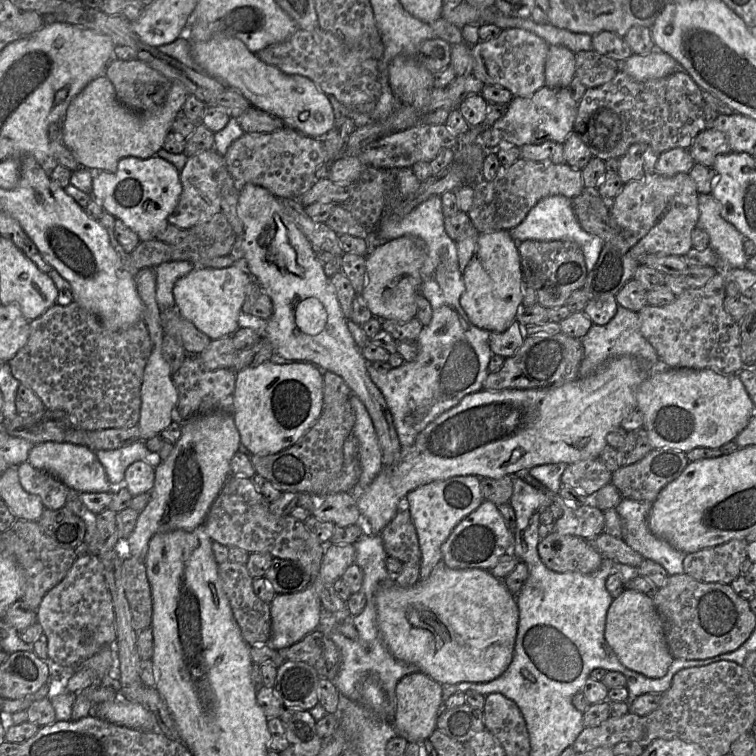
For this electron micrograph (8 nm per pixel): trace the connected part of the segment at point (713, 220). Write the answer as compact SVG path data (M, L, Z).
M711 193L699 194L699 218L696 228L709 235L709 246L720 259L718 269L723 267L744 269L748 256L743 242L744 236L720 214L720 205Z

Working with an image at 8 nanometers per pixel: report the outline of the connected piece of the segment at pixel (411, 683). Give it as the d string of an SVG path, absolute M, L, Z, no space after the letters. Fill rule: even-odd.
M423 672L404 676L396 687L396 711L393 727L398 736L409 742L422 743L437 729L437 720L443 709L443 686Z

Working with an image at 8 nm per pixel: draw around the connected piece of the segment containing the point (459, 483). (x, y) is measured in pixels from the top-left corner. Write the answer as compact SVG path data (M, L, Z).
M468 475L437 480L412 490L407 494L405 500L418 534L422 554L419 580L425 580L442 560L441 546L452 530L485 500L480 478Z

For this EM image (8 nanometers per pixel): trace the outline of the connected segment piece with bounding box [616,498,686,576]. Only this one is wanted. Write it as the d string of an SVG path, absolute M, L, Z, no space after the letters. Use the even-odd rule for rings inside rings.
M622 498L616 507L622 522L621 538L645 559L660 564L670 576L682 574L686 554L651 533L648 527L651 506L650 502Z

